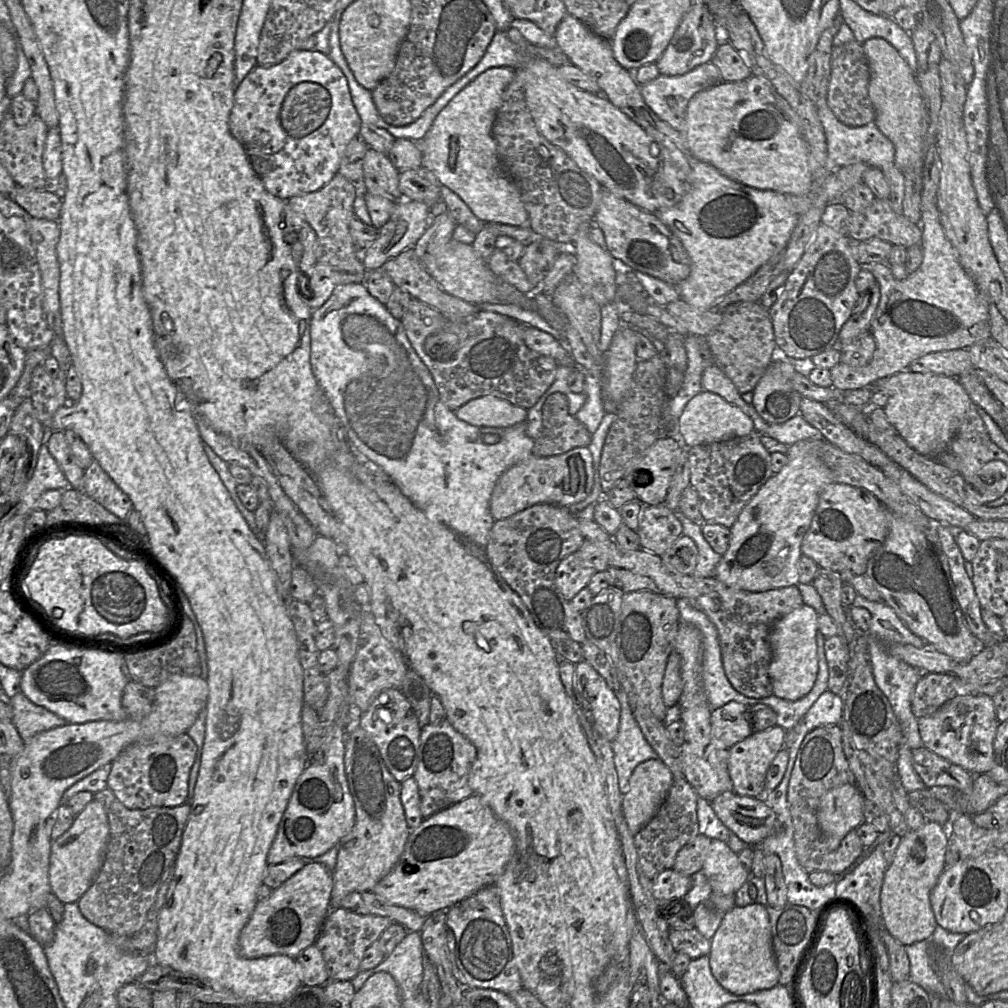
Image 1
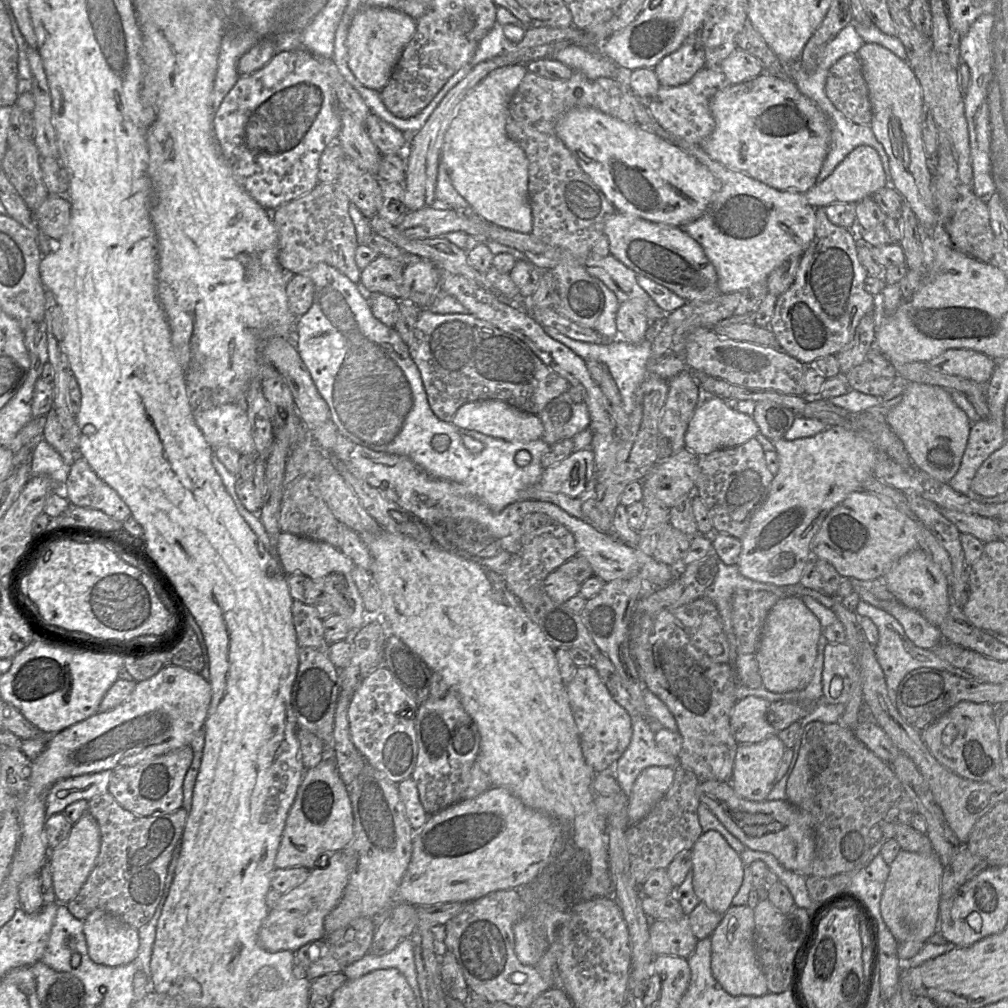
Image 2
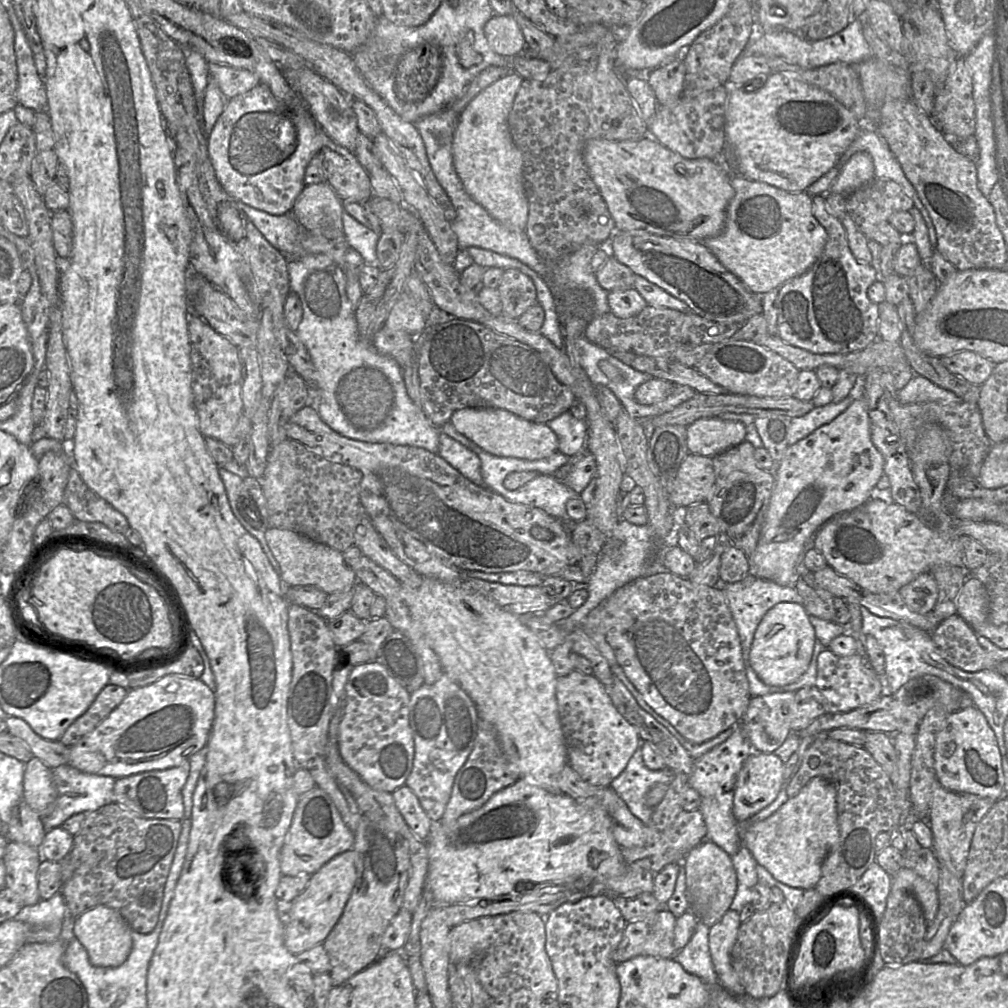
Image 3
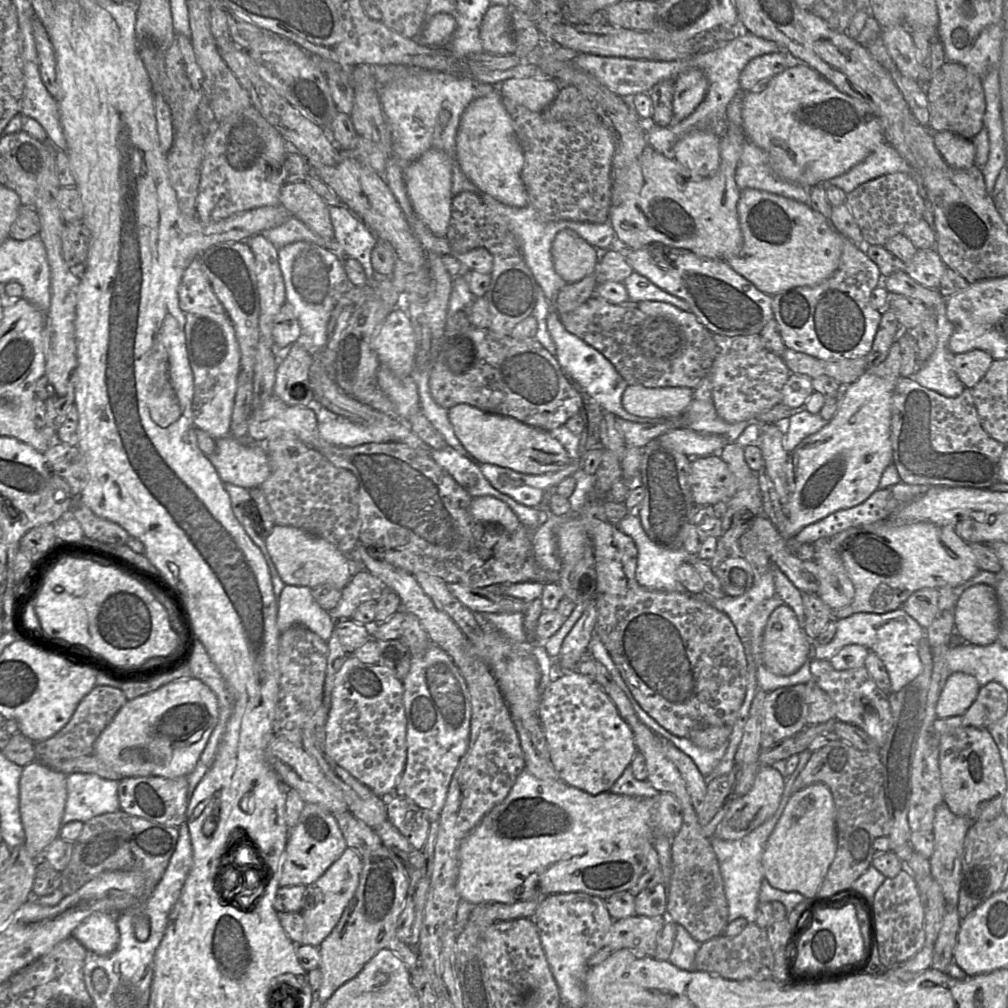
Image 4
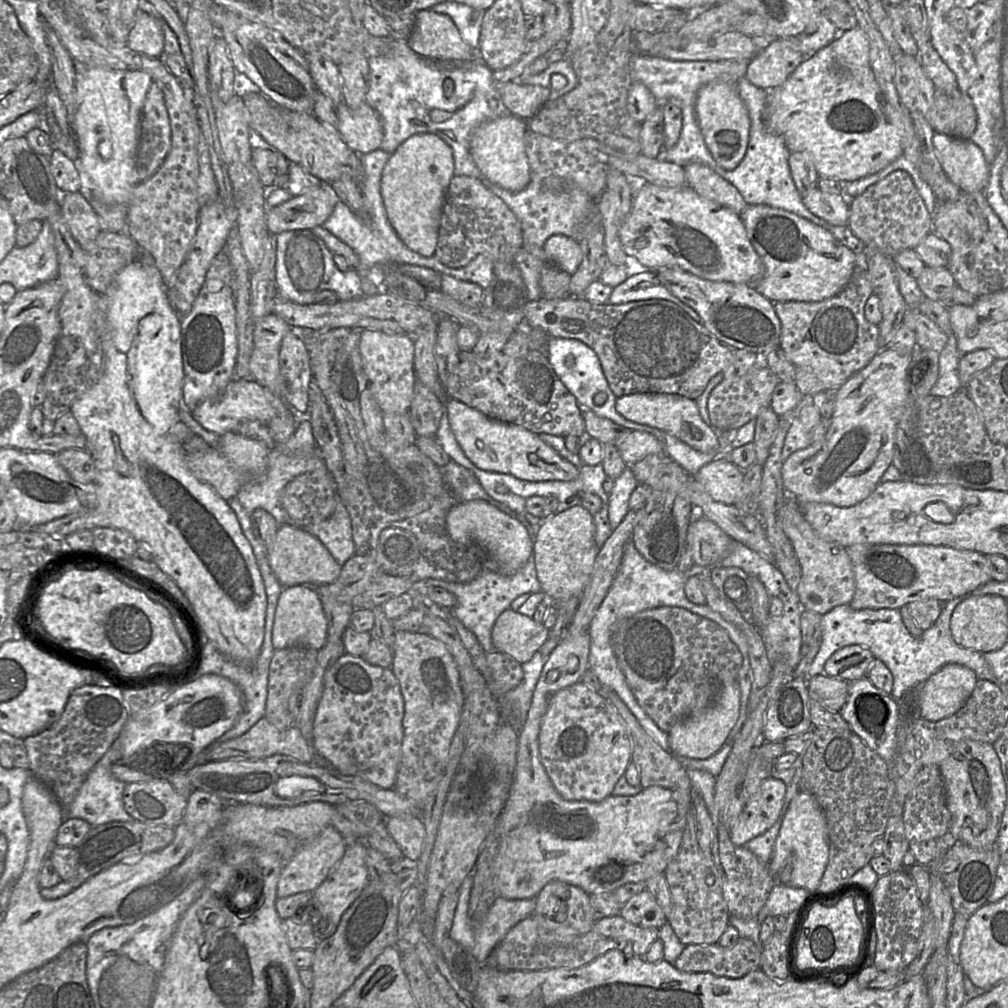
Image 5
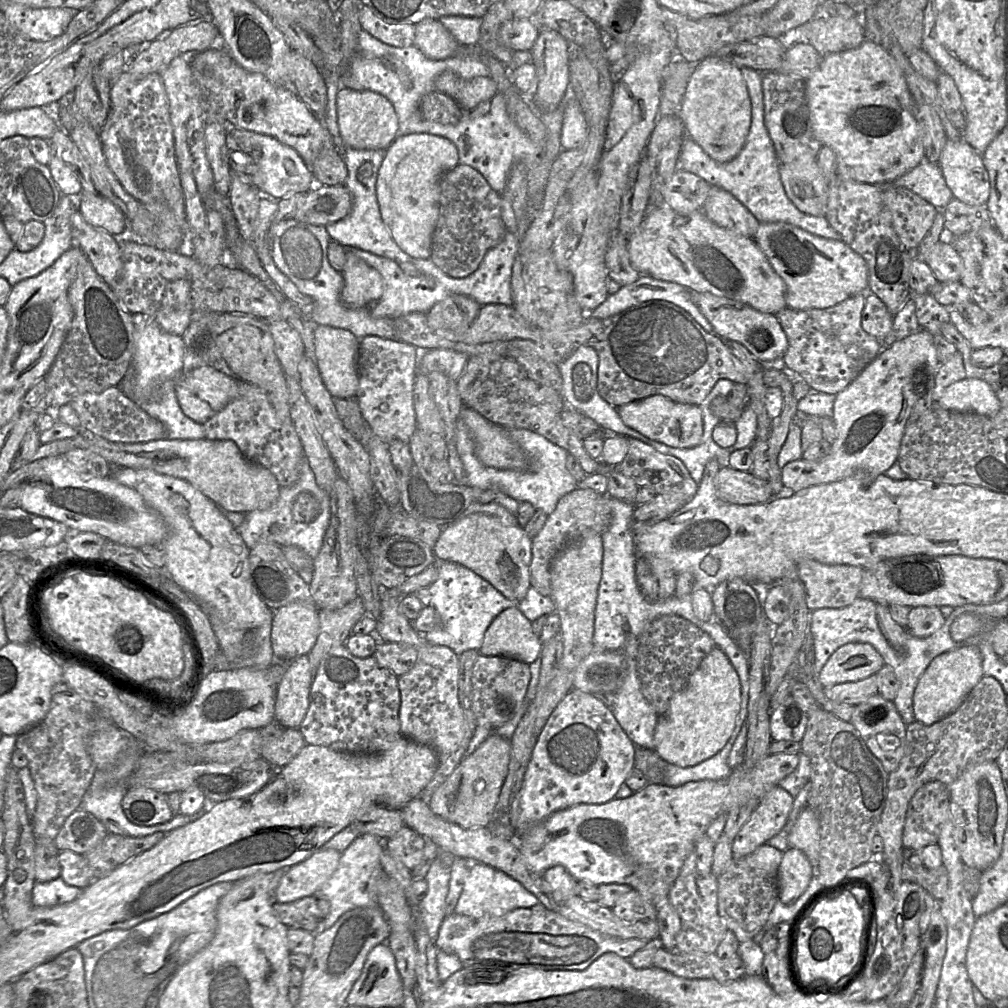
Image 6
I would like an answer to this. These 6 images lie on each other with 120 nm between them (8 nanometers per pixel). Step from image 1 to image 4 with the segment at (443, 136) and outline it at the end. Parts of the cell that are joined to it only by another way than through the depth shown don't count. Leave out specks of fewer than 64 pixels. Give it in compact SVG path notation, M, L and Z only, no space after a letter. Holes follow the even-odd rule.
M498 89L474 99L463 112L456 136L457 158L462 172L483 193L514 207L528 204L521 178L524 153Z

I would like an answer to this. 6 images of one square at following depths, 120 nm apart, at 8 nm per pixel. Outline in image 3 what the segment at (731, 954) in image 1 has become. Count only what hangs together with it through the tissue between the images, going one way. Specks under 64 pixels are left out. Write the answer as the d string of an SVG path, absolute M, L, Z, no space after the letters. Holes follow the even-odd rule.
M729 909L710 928L709 949L715 971L722 986L734 996L745 996L746 990L731 965L731 950L742 922L740 912Z

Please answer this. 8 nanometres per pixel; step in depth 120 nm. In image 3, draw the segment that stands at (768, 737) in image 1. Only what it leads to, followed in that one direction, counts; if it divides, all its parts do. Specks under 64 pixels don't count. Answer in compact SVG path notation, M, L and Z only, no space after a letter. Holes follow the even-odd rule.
M754 752L743 764L736 782L733 815L738 823L770 805L784 782L785 764L775 753Z

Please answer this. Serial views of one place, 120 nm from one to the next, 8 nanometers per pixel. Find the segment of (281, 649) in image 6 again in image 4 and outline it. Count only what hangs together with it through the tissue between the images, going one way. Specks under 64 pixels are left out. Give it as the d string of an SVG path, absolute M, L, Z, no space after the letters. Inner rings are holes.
M285 585L278 601L277 627L281 634L294 625L302 625L328 641L334 631L334 619L312 596L312 589Z

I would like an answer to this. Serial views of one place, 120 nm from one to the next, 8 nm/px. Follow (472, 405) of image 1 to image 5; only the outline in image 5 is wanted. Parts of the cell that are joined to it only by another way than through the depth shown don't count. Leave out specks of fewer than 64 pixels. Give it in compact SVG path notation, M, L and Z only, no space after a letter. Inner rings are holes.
M455 399L446 402L446 414L460 448L482 470L510 474L528 481L571 481L579 475L578 468L542 441L539 434L522 426L487 417Z

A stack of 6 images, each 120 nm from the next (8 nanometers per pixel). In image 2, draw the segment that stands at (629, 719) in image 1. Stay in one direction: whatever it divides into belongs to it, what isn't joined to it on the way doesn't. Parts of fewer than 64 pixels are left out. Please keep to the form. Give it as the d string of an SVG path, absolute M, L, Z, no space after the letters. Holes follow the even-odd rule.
M643 715L630 717L631 741L613 768L616 780L628 797L636 779L645 768L650 766L675 768L679 764L678 757L659 749L655 742L655 732L649 727Z

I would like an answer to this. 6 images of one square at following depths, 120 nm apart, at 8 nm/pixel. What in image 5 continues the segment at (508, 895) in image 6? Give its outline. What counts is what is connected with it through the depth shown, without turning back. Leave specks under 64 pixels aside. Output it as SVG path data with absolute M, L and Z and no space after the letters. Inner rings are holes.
M472 872L465 877L459 889L458 903L449 937L466 948L480 963L484 964L493 948L503 939L507 932L520 921L533 915L536 898L506 899L497 896L485 917L479 923L475 923L469 916L469 901L473 883Z

